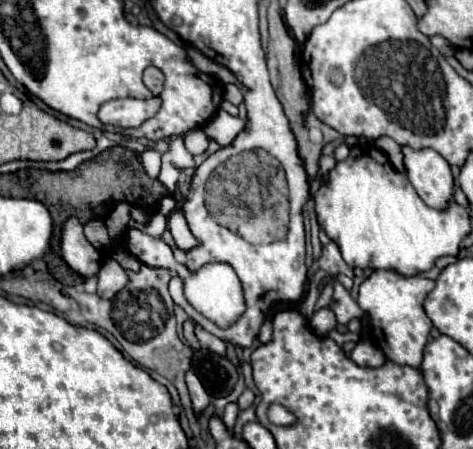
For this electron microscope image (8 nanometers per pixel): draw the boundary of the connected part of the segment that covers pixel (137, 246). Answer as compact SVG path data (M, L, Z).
M161 214L155 216L151 226L145 226L145 230L129 230L125 236L125 246L131 254L135 254L141 262L155 266L155 268L175 268L177 262L173 258L171 248L159 238L165 224Z

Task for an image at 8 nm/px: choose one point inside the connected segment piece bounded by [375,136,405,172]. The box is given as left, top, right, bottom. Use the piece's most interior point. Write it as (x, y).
(388, 145)

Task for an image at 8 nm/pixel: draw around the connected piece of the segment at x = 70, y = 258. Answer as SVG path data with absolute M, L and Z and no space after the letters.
M73 216L63 226L61 256L77 274L85 278L95 276L103 264L103 256L89 244L89 240L83 234L81 222Z

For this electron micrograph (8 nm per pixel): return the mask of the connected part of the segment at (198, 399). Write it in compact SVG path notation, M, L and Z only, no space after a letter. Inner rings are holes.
M187 372L185 376L187 380L187 388L189 388L189 396L191 396L191 402L193 402L193 412L195 414L201 414L207 406L209 406L209 394L205 392L203 384L199 382L199 378L193 374L193 372Z

